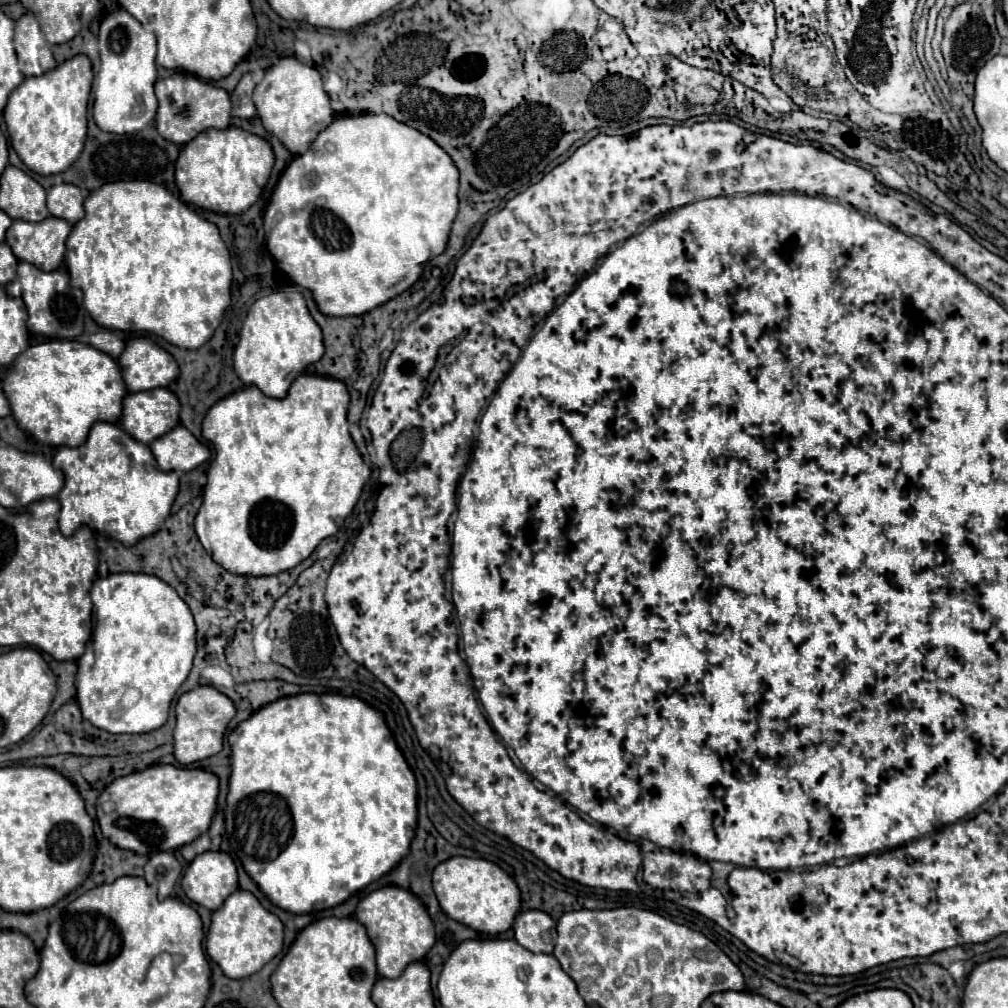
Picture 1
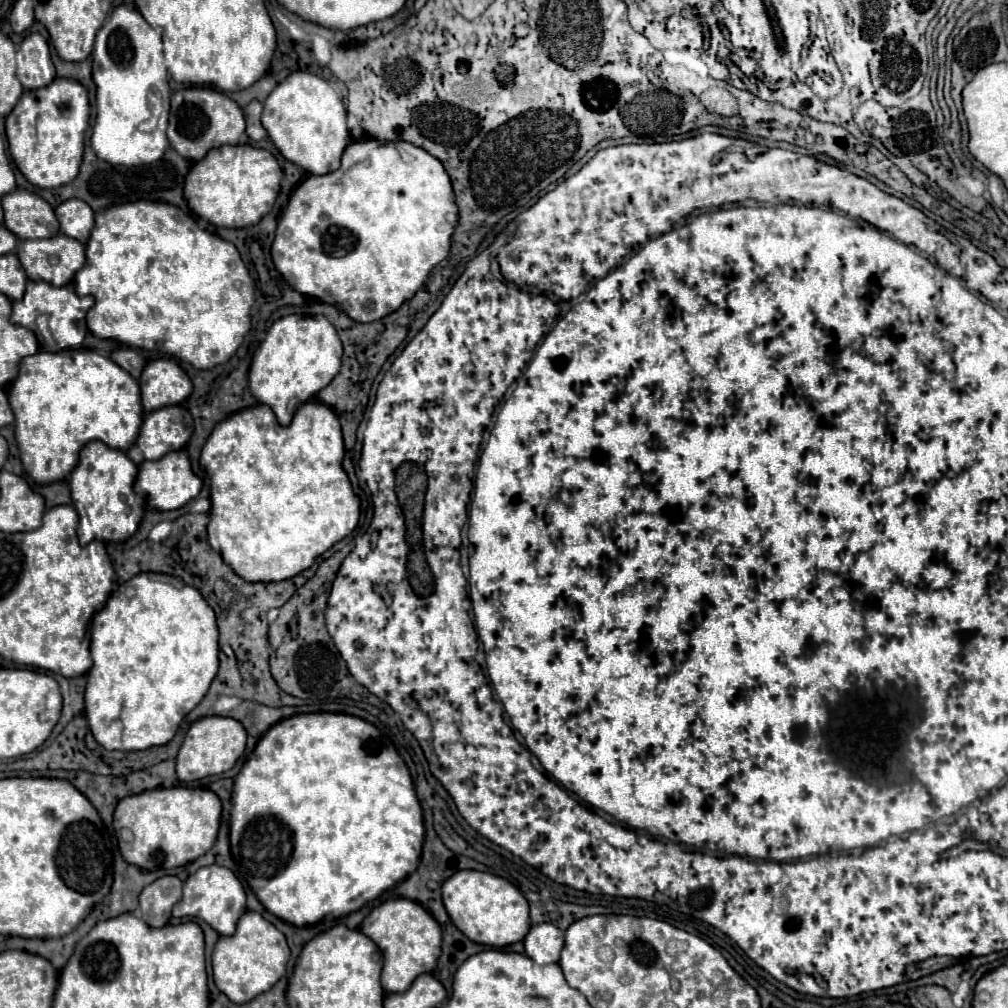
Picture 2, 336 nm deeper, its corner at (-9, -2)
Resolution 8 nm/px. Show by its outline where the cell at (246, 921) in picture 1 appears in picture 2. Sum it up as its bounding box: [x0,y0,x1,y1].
[212,911,290,1003]

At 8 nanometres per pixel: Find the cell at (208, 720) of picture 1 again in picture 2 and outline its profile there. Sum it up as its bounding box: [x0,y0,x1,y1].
[176,717,246,783]

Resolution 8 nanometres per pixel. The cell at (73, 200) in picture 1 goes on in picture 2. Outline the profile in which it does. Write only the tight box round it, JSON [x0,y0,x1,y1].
[56,199,94,243]

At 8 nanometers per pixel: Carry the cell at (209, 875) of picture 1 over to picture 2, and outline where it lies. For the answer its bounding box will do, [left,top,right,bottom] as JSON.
[174,865,246,935]

